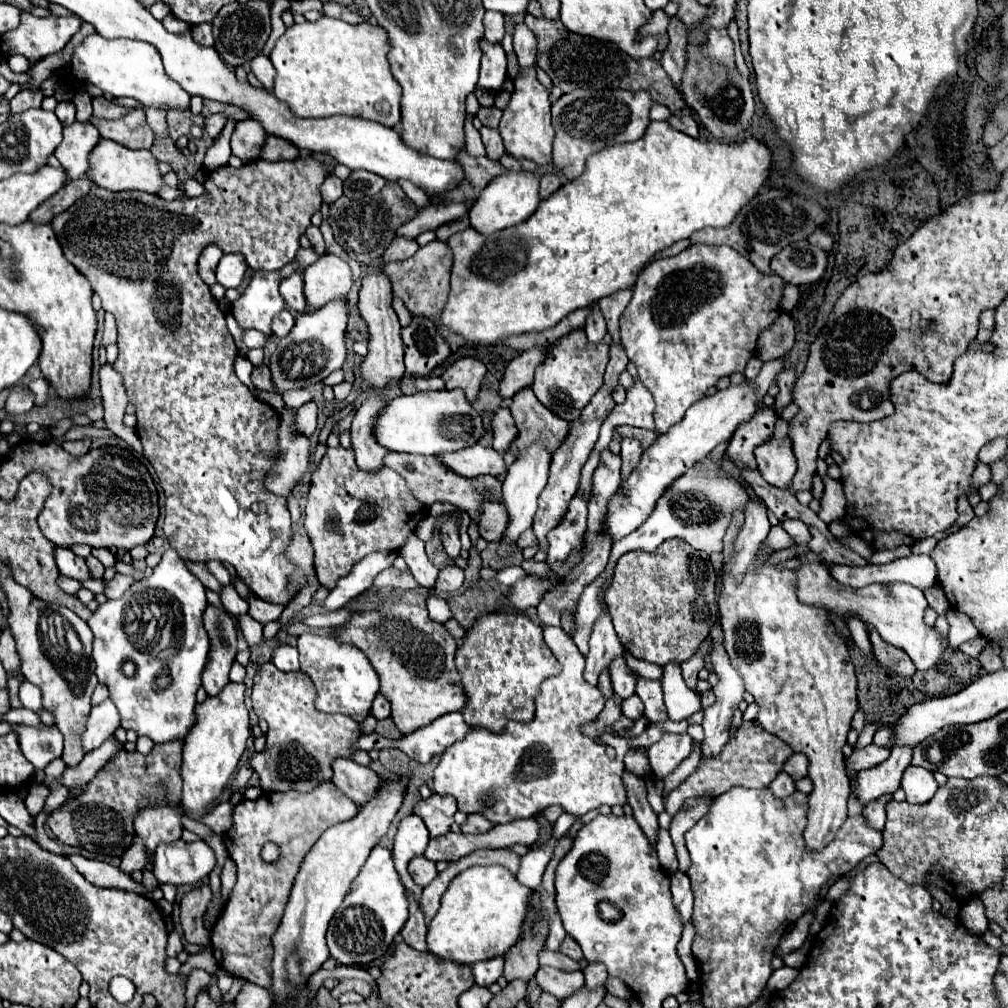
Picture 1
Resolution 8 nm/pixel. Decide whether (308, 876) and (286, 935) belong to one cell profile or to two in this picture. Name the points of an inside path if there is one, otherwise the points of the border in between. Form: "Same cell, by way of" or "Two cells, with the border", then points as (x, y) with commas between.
Same cell, by way of (302, 899)

